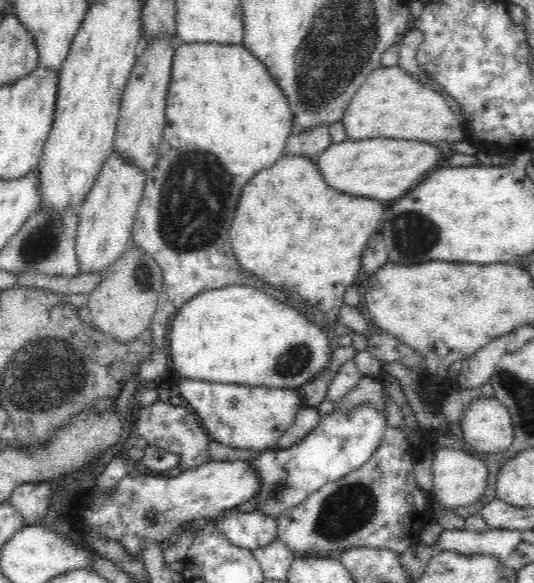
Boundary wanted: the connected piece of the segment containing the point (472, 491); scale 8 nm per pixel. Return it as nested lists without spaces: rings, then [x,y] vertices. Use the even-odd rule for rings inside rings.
[[[445,448],[432,449],[432,454],[433,487],[429,492],[433,498],[439,499],[439,503],[442,503],[449,510],[471,505],[471,503],[476,503],[481,499],[485,489],[487,489],[488,473],[487,466],[482,459],[475,458],[463,450]]]

